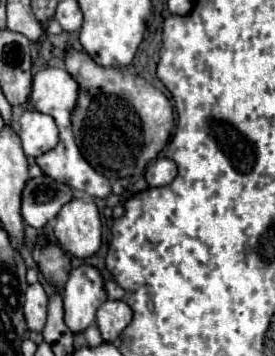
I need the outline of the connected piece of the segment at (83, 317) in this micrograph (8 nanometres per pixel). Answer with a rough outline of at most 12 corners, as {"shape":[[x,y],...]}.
{"shape":[[93,265],[69,273],[65,323],[79,333],[95,323],[107,291]]}

